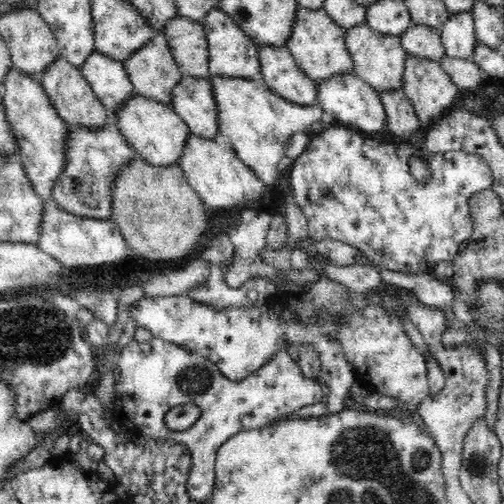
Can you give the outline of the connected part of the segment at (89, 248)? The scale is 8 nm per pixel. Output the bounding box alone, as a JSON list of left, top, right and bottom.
[36,197,129,266]

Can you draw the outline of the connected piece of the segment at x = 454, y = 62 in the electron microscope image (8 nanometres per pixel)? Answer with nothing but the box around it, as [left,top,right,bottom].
[439,55,485,92]

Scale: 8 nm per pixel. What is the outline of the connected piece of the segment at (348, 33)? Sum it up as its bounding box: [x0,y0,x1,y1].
[344,23,406,93]

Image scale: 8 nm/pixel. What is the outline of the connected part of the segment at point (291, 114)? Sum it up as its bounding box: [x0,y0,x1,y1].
[209,74,322,186]

